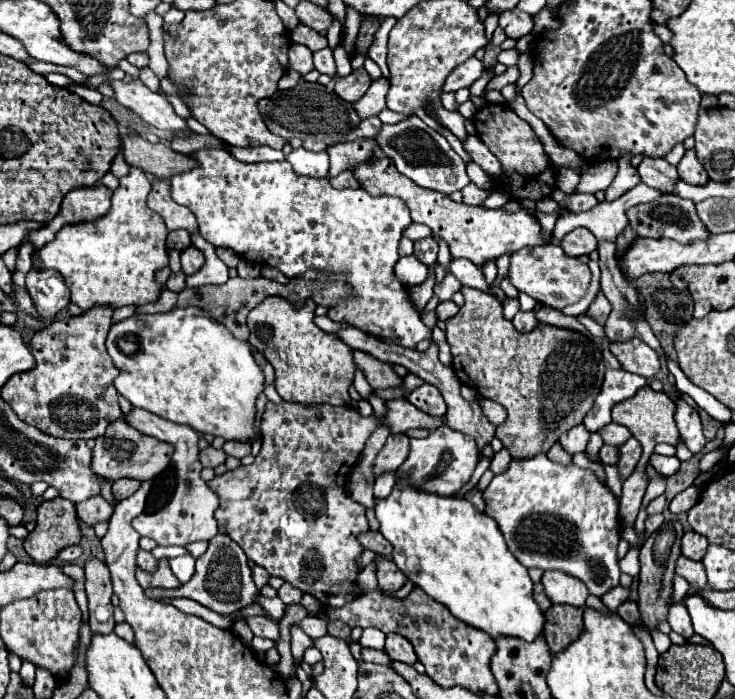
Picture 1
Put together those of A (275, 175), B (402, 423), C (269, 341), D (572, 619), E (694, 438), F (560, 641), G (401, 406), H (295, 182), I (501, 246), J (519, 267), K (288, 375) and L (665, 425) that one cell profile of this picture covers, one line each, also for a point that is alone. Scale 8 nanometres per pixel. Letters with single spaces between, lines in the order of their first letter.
A H
B G
C K
D F
E
I
J
L

